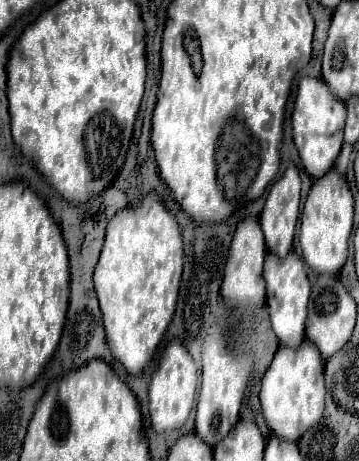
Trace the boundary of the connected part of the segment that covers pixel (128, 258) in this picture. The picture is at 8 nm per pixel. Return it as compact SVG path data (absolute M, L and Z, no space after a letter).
M151 191L137 207L125 207L107 225L93 283L99 299L109 349L123 367L137 375L151 361L175 313L183 271L183 241L175 217Z

